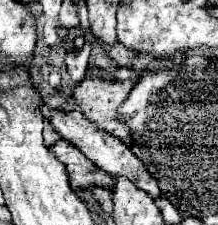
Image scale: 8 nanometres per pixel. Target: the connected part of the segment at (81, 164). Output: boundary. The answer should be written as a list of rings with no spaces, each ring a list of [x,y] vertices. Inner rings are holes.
[[[58,140],[52,146],[54,156],[66,166],[70,176],[70,186],[74,190],[86,188],[86,186],[102,186],[102,188],[114,188],[114,178],[94,166],[76,146],[72,146],[66,140]]]

